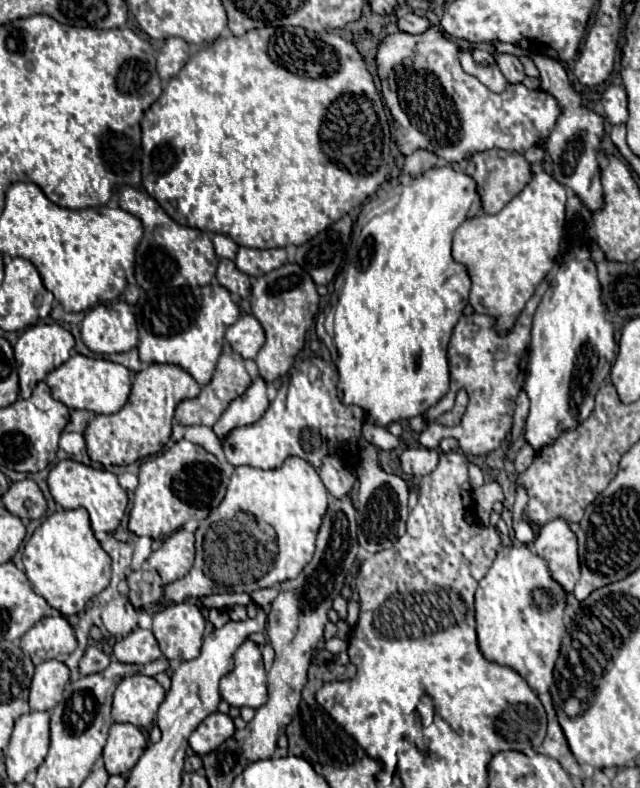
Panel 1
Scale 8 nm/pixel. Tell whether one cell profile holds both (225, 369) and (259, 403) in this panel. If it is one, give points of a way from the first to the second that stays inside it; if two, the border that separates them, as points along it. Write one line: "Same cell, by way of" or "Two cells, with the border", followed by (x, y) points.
Two cells, with the border (213, 427), (228, 409), (230, 402), (244, 394), (253, 381)

